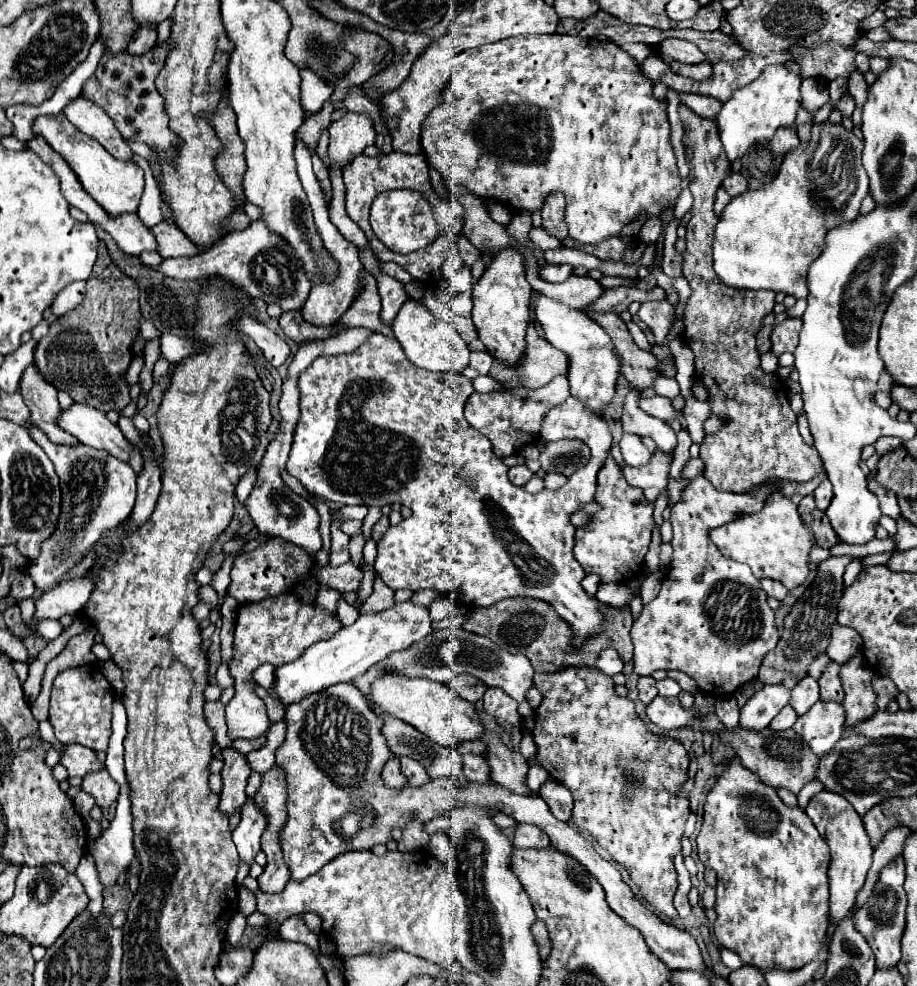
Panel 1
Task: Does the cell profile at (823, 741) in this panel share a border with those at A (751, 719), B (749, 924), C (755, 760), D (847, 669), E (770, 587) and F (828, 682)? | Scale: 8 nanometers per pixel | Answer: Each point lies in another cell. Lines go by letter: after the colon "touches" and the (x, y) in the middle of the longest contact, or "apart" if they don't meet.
A: apart
B: apart
C: touches (806, 742)
D: touches (844, 714)
E: apart
F: touches (830, 700)

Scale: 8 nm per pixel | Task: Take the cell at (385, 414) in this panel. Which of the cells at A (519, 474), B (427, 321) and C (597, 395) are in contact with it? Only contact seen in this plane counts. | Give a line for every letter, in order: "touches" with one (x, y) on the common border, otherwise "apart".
A: touches (511, 481)
B: touches (421, 367)
C: touches (584, 404)

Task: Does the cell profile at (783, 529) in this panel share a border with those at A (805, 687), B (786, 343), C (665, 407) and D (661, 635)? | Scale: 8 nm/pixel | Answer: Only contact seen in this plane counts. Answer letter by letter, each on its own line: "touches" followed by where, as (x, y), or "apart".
A: apart
B: apart
C: apart
D: touches (733, 521)

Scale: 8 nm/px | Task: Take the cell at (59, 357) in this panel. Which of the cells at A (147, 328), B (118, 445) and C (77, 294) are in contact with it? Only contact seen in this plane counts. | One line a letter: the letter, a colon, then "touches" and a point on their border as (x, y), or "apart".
A: touches (139, 325)
B: touches (91, 406)
C: touches (78, 304)

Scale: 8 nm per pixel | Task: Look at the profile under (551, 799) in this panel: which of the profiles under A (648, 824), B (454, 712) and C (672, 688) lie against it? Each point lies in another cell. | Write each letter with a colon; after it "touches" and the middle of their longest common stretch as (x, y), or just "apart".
A: touches (570, 793)
B: apart
C: apart

